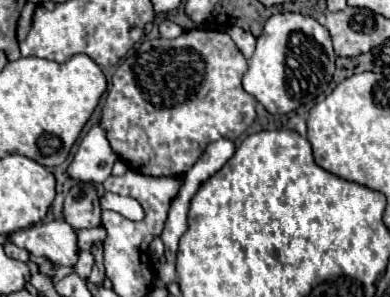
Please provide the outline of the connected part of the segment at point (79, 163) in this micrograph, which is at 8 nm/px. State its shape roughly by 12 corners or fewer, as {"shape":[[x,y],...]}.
{"shape":[[95,125],[69,165],[81,181],[105,181],[117,155]]}

